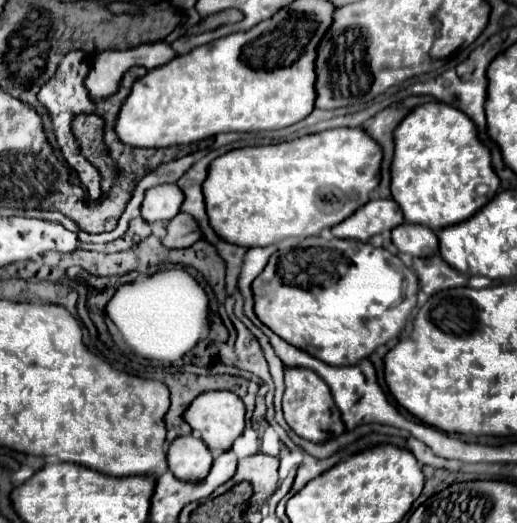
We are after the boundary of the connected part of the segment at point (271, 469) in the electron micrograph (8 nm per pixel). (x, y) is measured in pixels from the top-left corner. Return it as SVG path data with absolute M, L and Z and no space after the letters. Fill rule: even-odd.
M261 452L247 456L239 460L237 474L229 480L229 488L241 480L247 480L253 486L253 496L249 504L263 504L263 500L271 496L277 488L277 468L279 468L279 458L275 456L267 456Z

